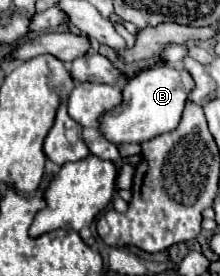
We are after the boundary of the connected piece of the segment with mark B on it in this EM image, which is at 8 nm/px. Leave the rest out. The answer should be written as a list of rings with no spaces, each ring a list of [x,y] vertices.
[[[155,65],[137,73],[123,89],[123,103],[101,117],[101,133],[115,145],[123,143],[145,143],[157,135],[173,131],[183,115],[195,81],[185,69],[169,65]]]

